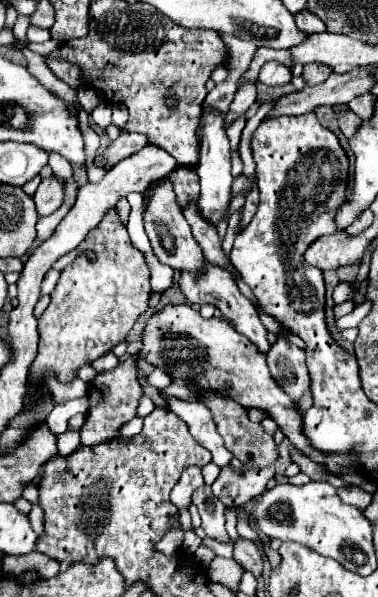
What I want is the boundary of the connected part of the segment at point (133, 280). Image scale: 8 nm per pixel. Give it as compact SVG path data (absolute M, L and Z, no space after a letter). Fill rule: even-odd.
M111 209L101 225L93 229L87 239L79 245L81 255L61 271L61 279L51 293L51 303L39 317L39 353L29 367L29 393L35 389L47 389L47 383L43 379L43 373L47 369L53 369L61 383L69 383L75 379L75 371L83 365L89 365L93 359L105 355L111 351L117 343L121 343L137 317L147 311L147 301L151 297L149 287L149 267L145 263L145 257L139 249L131 245L131 239L127 235L125 225L119 221L117 211ZM83 251L93 251L95 259L87 259Z

